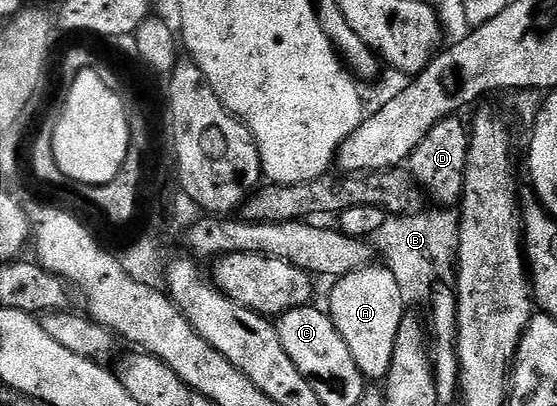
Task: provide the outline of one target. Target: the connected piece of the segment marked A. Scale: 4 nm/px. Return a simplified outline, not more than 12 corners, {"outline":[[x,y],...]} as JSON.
{"outline":[[372,262],[338,277],[329,315],[364,378],[386,381],[405,315]]}

